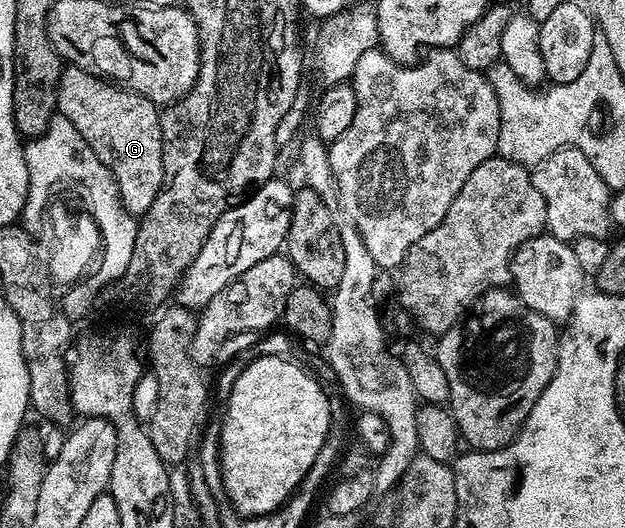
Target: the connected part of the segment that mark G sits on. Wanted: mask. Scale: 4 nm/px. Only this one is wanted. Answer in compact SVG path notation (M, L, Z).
M65 67L56 87L56 112L74 122L74 130L98 154L98 158L116 179L120 201L137 218L158 198L162 186L162 130L160 112L144 96L95 76L81 68Z

